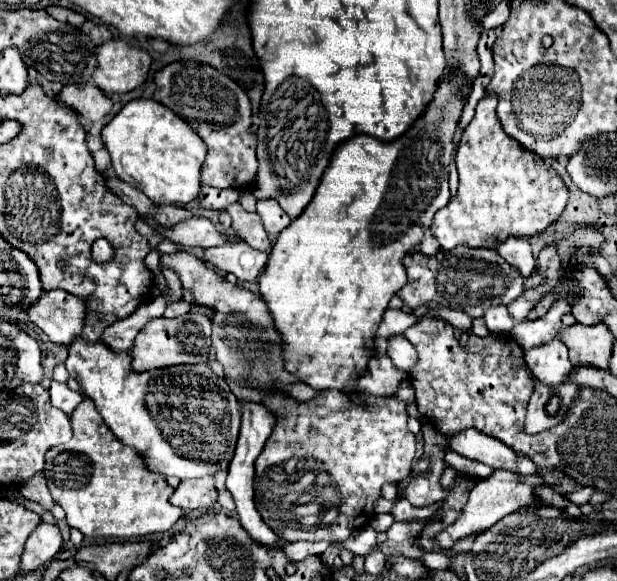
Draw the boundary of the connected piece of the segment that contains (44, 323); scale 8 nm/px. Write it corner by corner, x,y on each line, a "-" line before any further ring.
64,290
40,294
40,300
28,308
28,322
38,326
54,344
70,344
84,328
86,304

